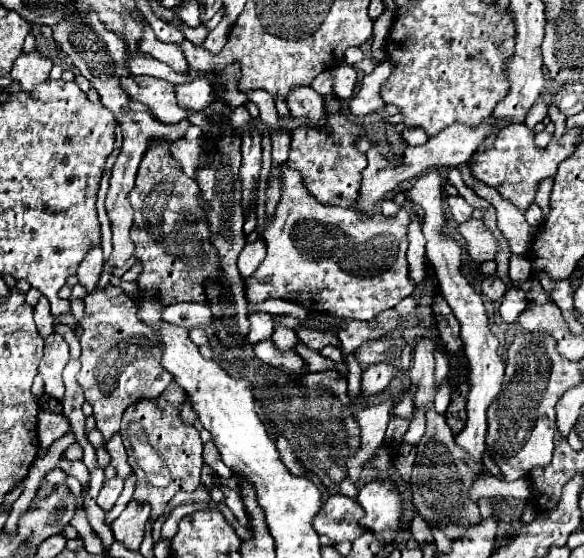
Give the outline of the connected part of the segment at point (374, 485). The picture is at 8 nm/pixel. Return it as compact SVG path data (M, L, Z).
M372 481L358 493L358 503L362 503L366 515L362 517L362 527L374 531L380 541L396 541L396 531L400 529L400 495L392 491L390 481Z

